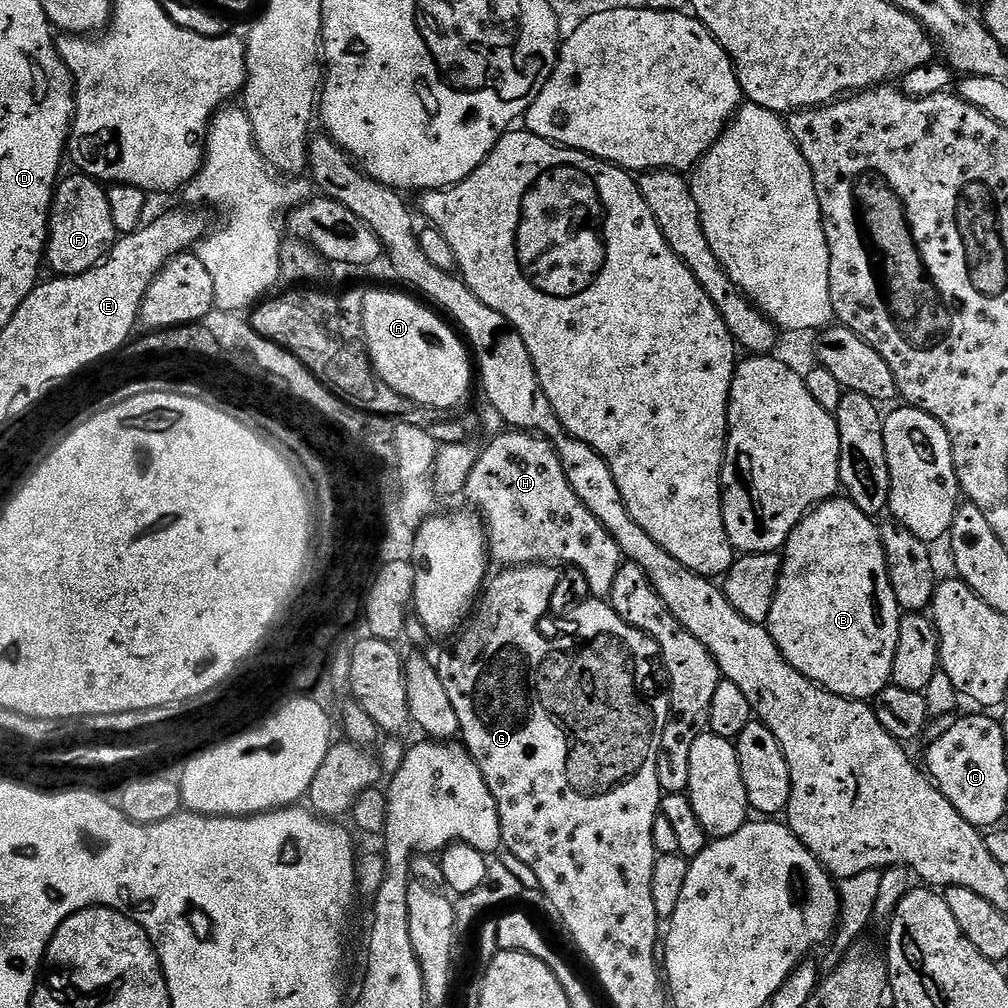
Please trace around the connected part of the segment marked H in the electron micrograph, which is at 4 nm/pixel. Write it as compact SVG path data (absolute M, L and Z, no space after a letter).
M504 430L493 435L489 444L479 449L463 495L478 513L487 531L487 546L491 559L500 566L519 566L521 564L550 564L561 566L569 564L584 575L593 597L611 597L614 578L622 563L619 544L606 531L600 516L592 513L587 503L574 490L568 481L566 470L562 470L560 455L551 440L530 432Z

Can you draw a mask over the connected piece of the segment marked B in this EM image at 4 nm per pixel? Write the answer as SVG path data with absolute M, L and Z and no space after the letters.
M833 498L816 505L790 534L782 549L773 602L766 610L766 627L786 662L835 696L868 702L893 683L892 671L902 648L902 609L890 586L877 521L858 510L853 500Z

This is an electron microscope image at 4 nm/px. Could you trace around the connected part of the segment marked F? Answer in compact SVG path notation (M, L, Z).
M83 174L75 175L65 175L57 183L56 194L52 197L52 214L48 218L46 264L56 271L53 273L57 277L80 276L95 268L118 239L114 218L108 209L105 185Z

